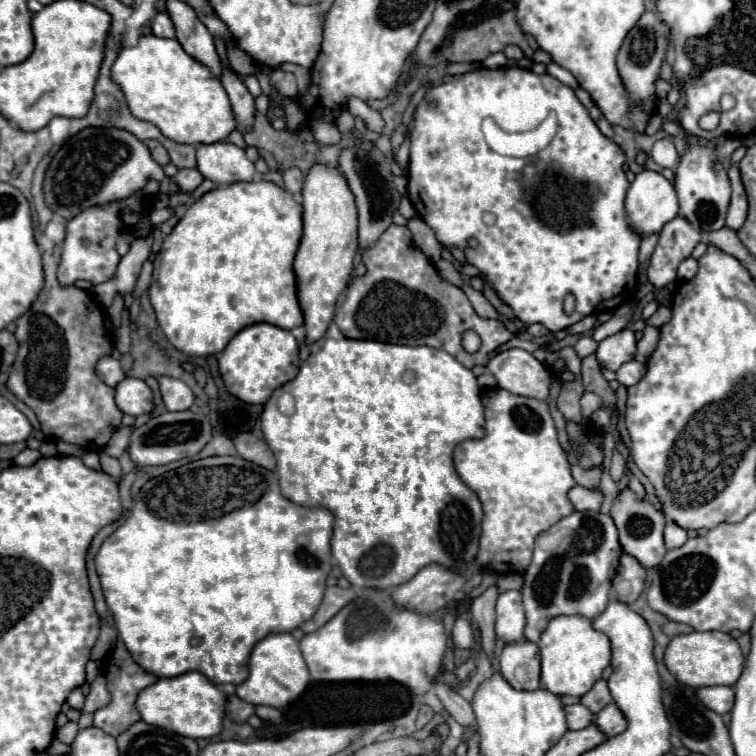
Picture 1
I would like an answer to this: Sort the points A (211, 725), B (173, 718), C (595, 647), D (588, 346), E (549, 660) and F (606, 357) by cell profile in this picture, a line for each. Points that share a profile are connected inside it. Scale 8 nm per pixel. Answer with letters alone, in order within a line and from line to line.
A B
C E
D
F

